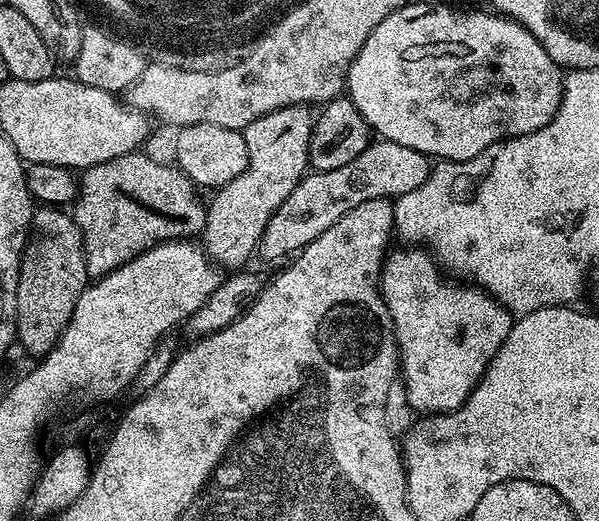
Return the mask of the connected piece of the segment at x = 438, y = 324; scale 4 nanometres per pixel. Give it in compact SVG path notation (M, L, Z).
M416 245L403 249L405 251L389 250L388 258L384 260L384 271L380 275L380 292L392 318L396 347L400 350L398 371L402 376L408 406L413 412L425 416L448 415L463 406L479 386L490 361L506 341L514 316L487 291L445 274L427 250Z

